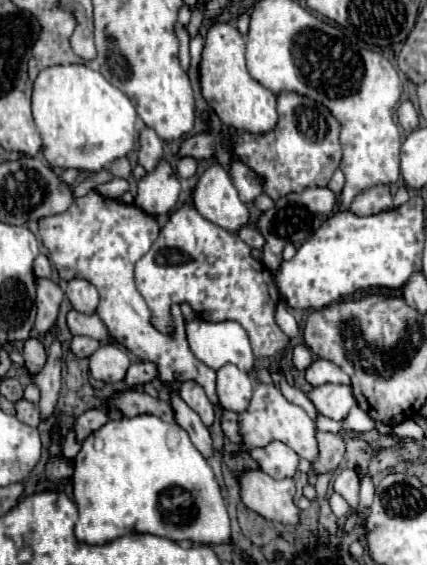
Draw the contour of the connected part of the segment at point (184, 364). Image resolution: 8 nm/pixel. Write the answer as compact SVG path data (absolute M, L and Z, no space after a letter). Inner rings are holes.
M95 190L77 198L67 212L39 220L39 236L43 240L43 246L49 250L59 276L65 282L83 278L97 288L101 296L97 316L107 326L109 336L117 344L131 350L139 360L155 362L159 366L161 382L181 384L185 380L195 380L205 388L209 400L217 404L215 370L197 360L189 350L185 336L185 318L179 306L171 306L171 314L175 318L175 334L161 334L151 326L151 312L145 304L145 298L135 288L135 262L151 248L151 244L157 240L157 234L159 226L151 214L143 212L137 206L119 204Z

